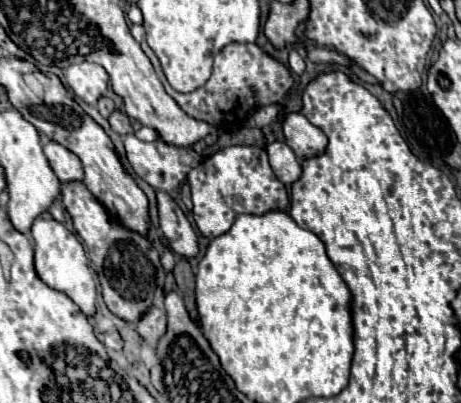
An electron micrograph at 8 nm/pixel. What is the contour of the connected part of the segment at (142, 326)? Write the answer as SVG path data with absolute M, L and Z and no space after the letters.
M150 307L138 321L136 331L142 335L144 343L156 347L158 339L166 333L166 311L162 307Z

